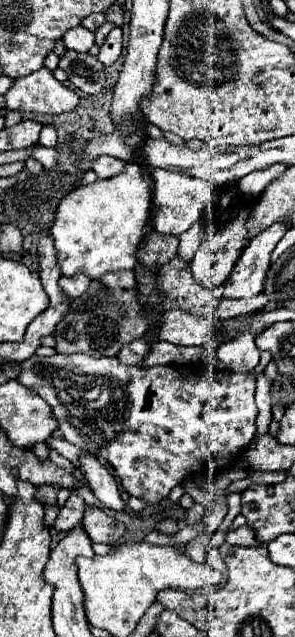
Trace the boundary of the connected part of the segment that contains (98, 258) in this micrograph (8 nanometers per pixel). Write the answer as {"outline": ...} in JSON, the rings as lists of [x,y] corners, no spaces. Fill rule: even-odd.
{"outline":[[[131,162],[123,174],[111,180],[95,180],[89,186],[71,190],[57,206],[55,222],[51,226],[51,238],[57,250],[57,264],[61,268],[63,276],[75,276],[83,272],[91,280],[99,280],[107,272],[119,272],[119,270],[133,270],[137,264],[135,252],[141,242],[143,228],[147,224],[147,218],[151,214],[151,178],[145,176],[145,170],[137,168],[135,162]]]}

